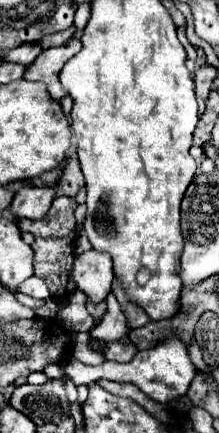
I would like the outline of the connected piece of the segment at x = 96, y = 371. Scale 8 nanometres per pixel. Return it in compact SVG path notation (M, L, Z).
M172 337L166 343L156 345L154 349L138 351L136 357L130 363L104 361L102 365L90 367L90 365L84 365L74 357L68 357L66 361L59 363L59 366L71 377L76 386L90 385L90 383L96 383L98 379L110 379L110 381L118 381L118 383L132 383L158 403L168 403L172 399L178 399L182 395L186 395L186 391L190 389L190 383L196 375L196 367L192 365L192 361L188 357L188 351L178 337Z

